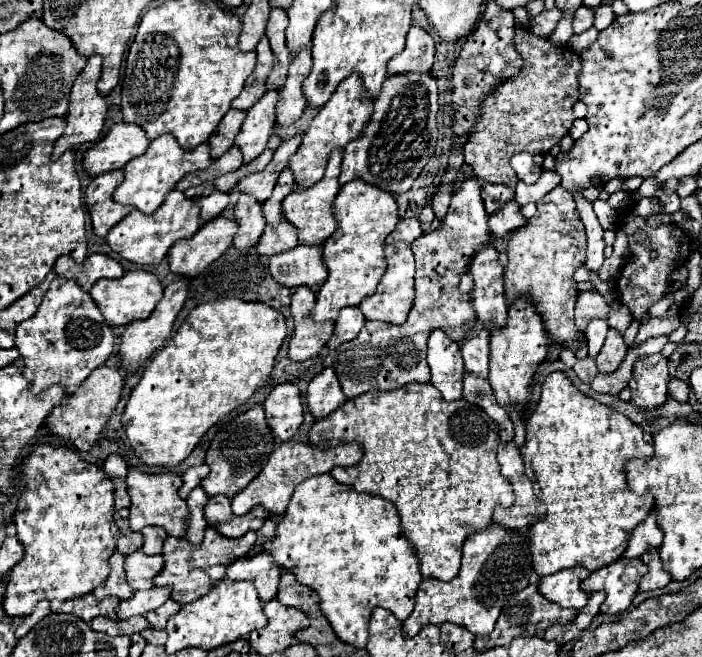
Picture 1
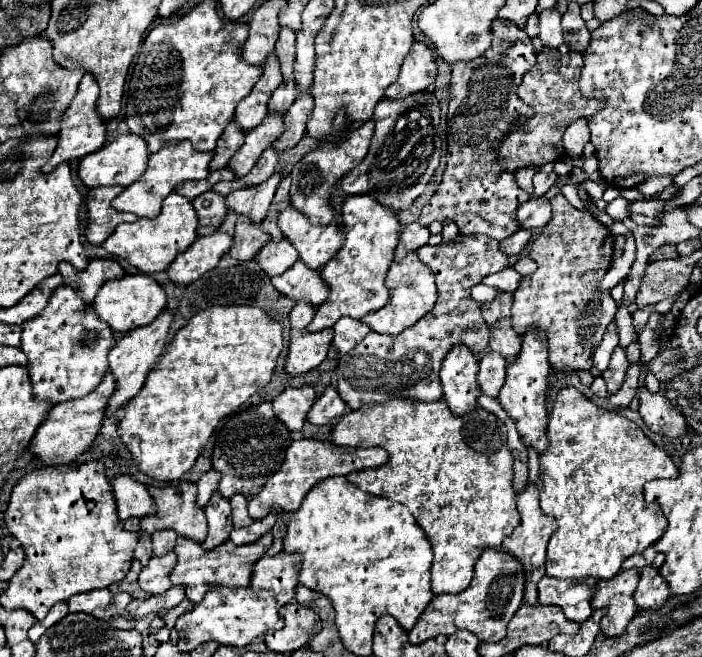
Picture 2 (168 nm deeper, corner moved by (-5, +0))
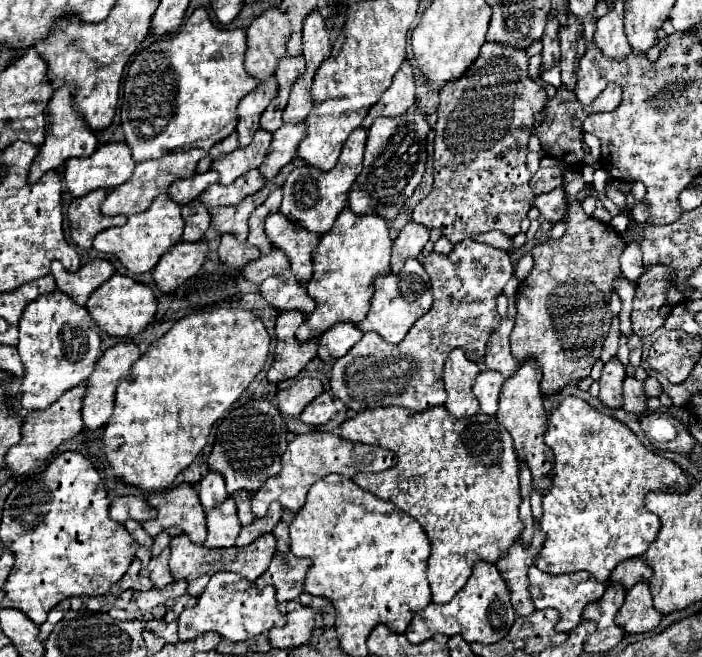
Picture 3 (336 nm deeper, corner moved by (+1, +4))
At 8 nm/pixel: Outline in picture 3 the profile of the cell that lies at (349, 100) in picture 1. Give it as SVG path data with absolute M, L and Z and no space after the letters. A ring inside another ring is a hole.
M357 128L347 138L347 142L343 146L343 152L337 160L337 166L331 172L321 172L321 170L311 168L311 166L295 168L283 184L283 204L281 204L279 212L285 218L289 218L291 222L295 222L297 226L301 226L301 228L305 228L313 234L319 234L319 236L327 234L329 228L333 228L339 212L347 206L351 186L353 186L355 178L359 176L359 170L361 170L361 164L363 164L365 140L367 140L367 130Z

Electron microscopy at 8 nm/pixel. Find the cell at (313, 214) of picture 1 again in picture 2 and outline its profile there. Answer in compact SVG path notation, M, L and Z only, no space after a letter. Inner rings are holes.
M337 182L335 186L333 186L333 194L331 194L331 208L333 208L333 212L335 212L335 216L333 216L333 222L331 224L313 224L305 214L301 214L299 210L295 210L293 206L289 206L289 208L285 208L283 212L281 212L281 216L279 216L279 228L281 228L281 232L283 232L283 236L285 238L289 238L291 240L291 244L297 248L297 252L299 252L299 258L305 262L305 264L309 264L309 268L323 268L337 252L339 252L339 248L341 248L341 244L343 244L343 240L345 240L345 230L343 230L343 224L341 224L341 204L343 204L343 192L341 192L341 184Z

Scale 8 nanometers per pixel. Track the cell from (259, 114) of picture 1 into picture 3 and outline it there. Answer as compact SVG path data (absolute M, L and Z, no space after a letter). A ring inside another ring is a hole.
M257 130L253 142L247 148L237 148L235 152L231 152L227 156L217 158L211 164L211 170L215 170L219 174L219 184L231 184L245 172L259 168L267 154L269 144L271 144L271 132Z

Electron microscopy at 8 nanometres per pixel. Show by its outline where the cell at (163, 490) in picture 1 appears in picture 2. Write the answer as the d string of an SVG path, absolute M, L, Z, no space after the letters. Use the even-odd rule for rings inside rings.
M177 482L173 486L155 488L151 486L151 496L155 500L157 512L141 518L141 532L153 534L155 530L171 528L183 538L205 540L207 520L203 508L195 504L197 488L193 482Z

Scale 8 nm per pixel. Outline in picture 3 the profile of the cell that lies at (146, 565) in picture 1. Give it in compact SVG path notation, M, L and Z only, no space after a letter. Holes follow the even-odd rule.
M165 548L159 556L151 558L147 566L147 576L155 582L157 588L165 588L167 584L173 582L173 576L169 572L169 548Z

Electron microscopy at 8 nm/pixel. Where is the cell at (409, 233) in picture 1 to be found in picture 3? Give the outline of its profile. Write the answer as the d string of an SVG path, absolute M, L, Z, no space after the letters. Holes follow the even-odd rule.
M409 222L393 242L393 256L391 256L391 270L397 274L409 258L417 258L429 240L429 228L421 224Z

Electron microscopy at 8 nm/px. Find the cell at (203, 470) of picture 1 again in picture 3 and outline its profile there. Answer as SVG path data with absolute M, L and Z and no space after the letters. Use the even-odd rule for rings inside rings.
M209 472L199 484L197 484L197 492L199 492L199 500L205 508L205 512L213 510L215 506L223 504L229 498L229 492L225 490L225 480L221 474L217 472Z

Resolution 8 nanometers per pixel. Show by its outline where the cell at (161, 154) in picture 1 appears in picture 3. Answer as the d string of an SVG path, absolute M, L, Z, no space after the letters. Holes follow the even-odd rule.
M187 150L187 152L169 152L161 158L155 158L155 160L149 160L149 162L139 162L135 166L135 172L131 176L131 180L127 180L127 184L121 184L119 188L113 188L107 198L105 198L105 204L101 206L101 212L105 216L117 216L117 214L123 214L123 216L133 216L133 214L139 214L139 212L145 212L151 202L159 196L159 194L165 194L167 188L177 180L177 178L189 178L195 174L195 166L197 162L207 156L205 150Z

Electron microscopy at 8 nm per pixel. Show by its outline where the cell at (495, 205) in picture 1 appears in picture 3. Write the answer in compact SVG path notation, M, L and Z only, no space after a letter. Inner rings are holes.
M483 44L479 58L471 64L471 68L465 72L465 76L461 76L459 80L455 80L455 84L447 84L441 90L441 94L439 94L441 102L439 102L439 110L437 110L439 118L437 118L437 124L435 124L435 164L433 164L435 182L433 182L433 192L415 206L411 218L413 218L415 224L423 224L427 228L439 228L447 236L447 240L451 244L457 244L459 240L465 240L465 238L481 234L481 232L491 232L491 230L499 230L505 236L515 236L515 234L519 234L521 220L531 210L535 194L529 188L531 172L527 170L527 152L529 152L527 144L529 144L529 136L531 136L533 116L535 116L535 112L539 112L539 110L545 108L545 104L547 104L547 92L545 92L545 88L539 82L535 82L535 80L531 80L527 76L527 64L529 64L529 58L527 58L525 52L515 52L515 48L499 48L499 44Z

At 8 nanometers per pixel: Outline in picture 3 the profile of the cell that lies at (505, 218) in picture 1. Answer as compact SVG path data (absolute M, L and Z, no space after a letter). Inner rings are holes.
M555 188L549 194L537 196L535 198L535 206L541 212L541 218L551 220L551 222L561 222L565 218L567 212L567 194L565 188Z

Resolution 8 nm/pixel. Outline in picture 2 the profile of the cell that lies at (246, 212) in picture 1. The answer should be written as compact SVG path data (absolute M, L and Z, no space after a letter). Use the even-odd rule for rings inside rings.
M239 216L235 236L233 236L233 246L229 254L241 262L251 260L257 256L259 248L269 240L271 236L263 230L261 222L253 222L249 216Z

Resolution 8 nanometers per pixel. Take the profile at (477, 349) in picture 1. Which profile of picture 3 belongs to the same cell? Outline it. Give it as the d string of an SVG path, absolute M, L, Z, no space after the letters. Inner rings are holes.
M483 370L481 376L477 376L473 394L479 400L483 414L489 414L489 416L497 414L497 402L499 402L499 392L503 382L505 382L505 376L499 376L499 372Z

